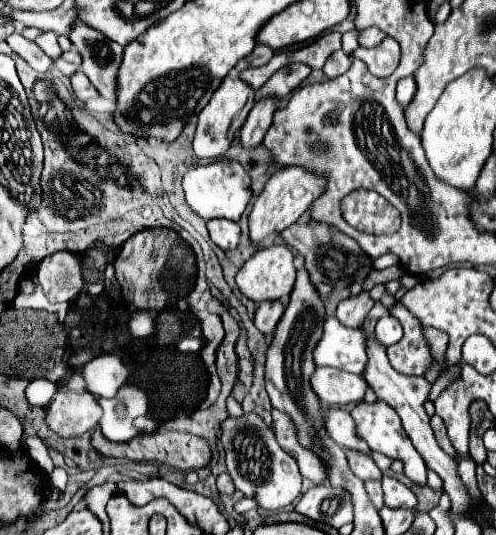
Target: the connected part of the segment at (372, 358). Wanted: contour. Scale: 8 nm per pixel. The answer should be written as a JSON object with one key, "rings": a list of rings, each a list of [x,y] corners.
{"rings":[[[368,336],[368,366],[366,366],[366,372],[364,372],[364,378],[368,380],[368,384],[374,388],[376,396],[380,400],[384,400],[388,406],[392,406],[400,420],[402,420],[402,426],[406,430],[406,434],[410,436],[414,448],[418,450],[418,454],[424,458],[426,466],[432,468],[444,482],[444,490],[448,492],[450,500],[452,500],[452,512],[456,514],[468,514],[468,510],[472,508],[470,504],[470,498],[466,496],[466,490],[462,488],[462,482],[458,478],[458,472],[456,472],[456,462],[452,460],[452,456],[448,456],[446,452],[442,452],[442,448],[438,448],[436,440],[434,440],[434,434],[432,434],[432,428],[430,428],[430,420],[428,420],[428,414],[424,412],[424,402],[428,400],[428,394],[430,394],[430,382],[424,380],[422,376],[406,376],[406,374],[400,374],[396,372],[388,358],[386,358],[386,348],[378,344],[378,340],[370,338]]]}

